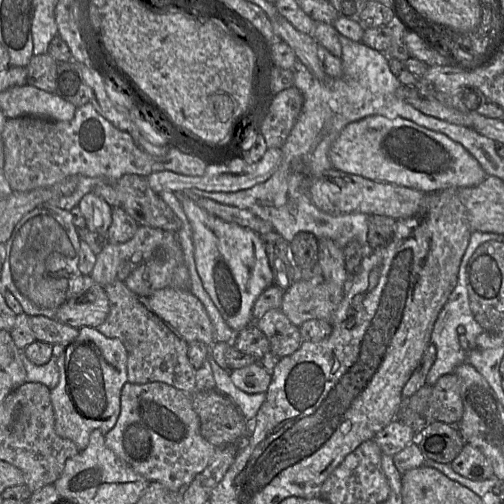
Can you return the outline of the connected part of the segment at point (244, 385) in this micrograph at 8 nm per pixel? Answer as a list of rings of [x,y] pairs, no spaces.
[[[264,357],[246,367],[229,370],[234,385],[248,394],[266,393],[272,380],[270,365],[275,359]]]

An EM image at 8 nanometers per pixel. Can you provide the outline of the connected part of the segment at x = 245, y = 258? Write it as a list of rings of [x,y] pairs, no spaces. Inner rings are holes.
[[[190,193],[178,194],[192,227],[194,258],[203,286],[227,325],[239,332],[253,321],[252,308],[258,296],[273,284],[273,273],[255,231],[226,222],[201,208]]]

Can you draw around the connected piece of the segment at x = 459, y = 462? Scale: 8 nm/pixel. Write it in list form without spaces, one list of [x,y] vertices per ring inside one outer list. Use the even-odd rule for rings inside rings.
[[[465,443],[450,465],[453,471],[473,481],[483,481],[494,476],[490,461],[479,448],[469,443]]]

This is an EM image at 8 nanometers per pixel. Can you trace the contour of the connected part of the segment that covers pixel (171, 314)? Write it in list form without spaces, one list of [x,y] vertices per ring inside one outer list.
[[[168,286],[154,291],[148,300],[153,311],[187,343],[200,341],[209,348],[215,343],[214,328],[208,313],[190,290]]]

